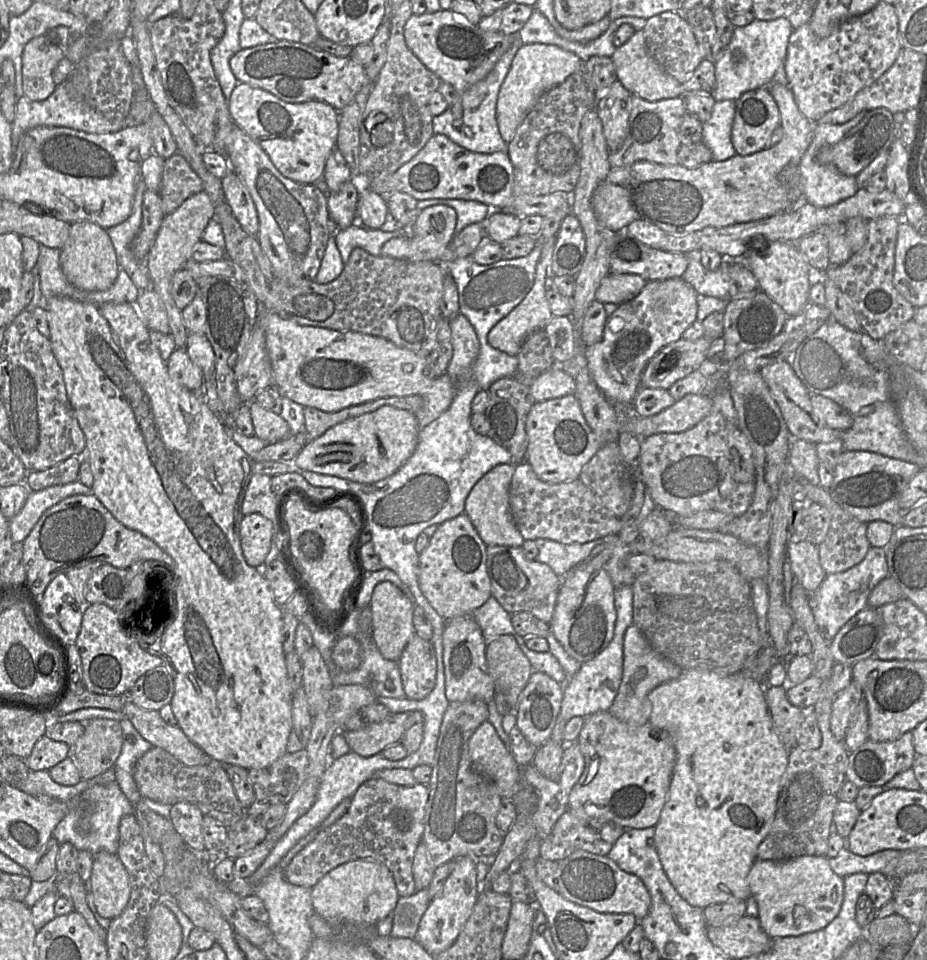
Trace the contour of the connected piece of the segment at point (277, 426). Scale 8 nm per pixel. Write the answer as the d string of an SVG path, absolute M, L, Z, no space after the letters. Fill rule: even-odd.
M256 401L249 402L249 405L256 437L268 444L274 444L291 436L287 422L280 415L263 408Z

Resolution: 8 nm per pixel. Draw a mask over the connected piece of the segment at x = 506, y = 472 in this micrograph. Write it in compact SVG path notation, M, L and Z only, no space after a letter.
M514 464L496 465L473 486L466 498L464 513L486 546L499 545L521 548L524 542L509 508L509 488L514 469Z

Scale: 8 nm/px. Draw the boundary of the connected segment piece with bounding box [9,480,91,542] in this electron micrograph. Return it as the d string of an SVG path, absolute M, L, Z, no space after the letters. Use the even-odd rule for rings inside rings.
M79 480L68 484L50 486L39 491L31 491L19 513L9 520L13 542L23 542L48 508L69 496L90 493L91 488Z

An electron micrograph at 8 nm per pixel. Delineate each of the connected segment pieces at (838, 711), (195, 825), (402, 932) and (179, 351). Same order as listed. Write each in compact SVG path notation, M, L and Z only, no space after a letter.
M853 681L835 695L830 717L830 729L835 739L844 740L851 718L862 698L861 688Z
M178 802L171 805L170 820L175 830L194 850L205 850L202 833L203 814L200 809L188 802Z
M428 888L416 891L408 897L399 897L393 910L390 935L396 938L414 939L419 922L430 902Z
M175 348L166 367L169 376L189 391L197 392L204 382L201 369L191 361L186 348Z

